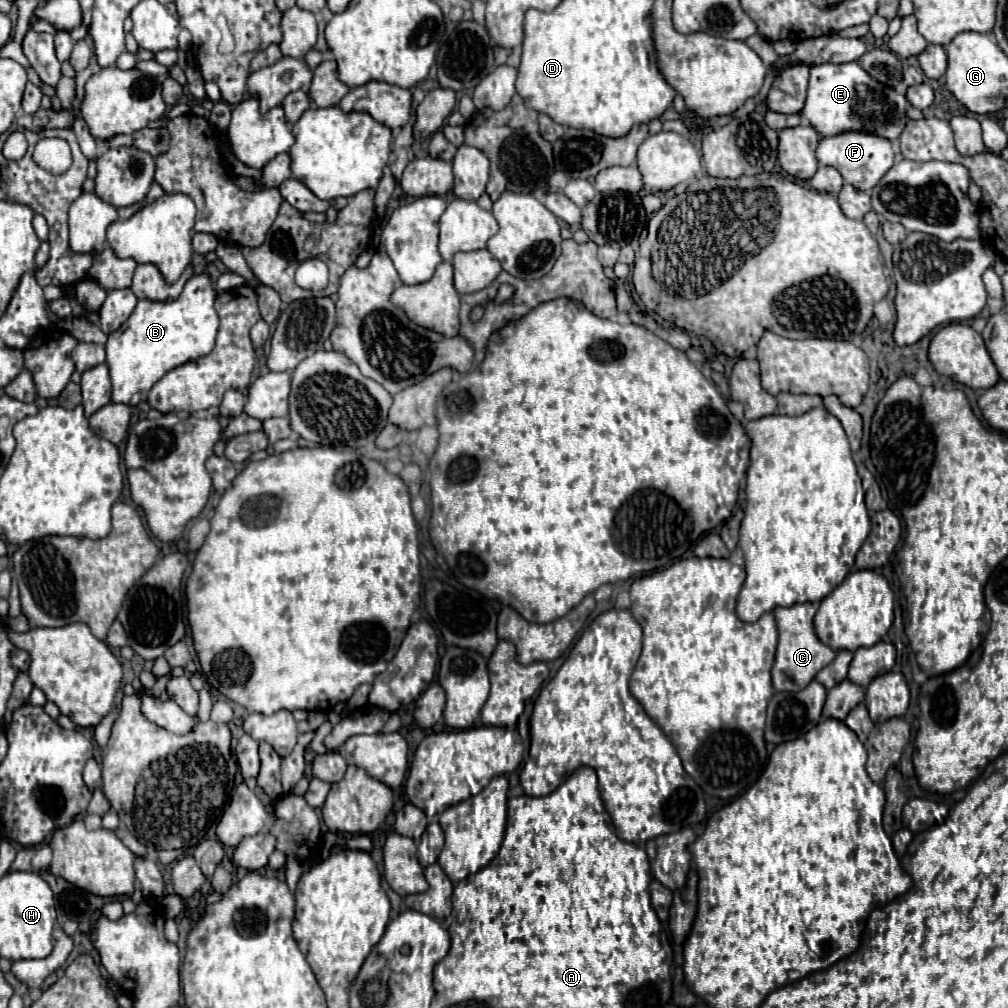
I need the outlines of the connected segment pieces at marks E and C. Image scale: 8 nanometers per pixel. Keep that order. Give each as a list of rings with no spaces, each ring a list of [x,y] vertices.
[[[850,62],[810,66],[808,96],[800,114],[808,118],[822,136],[834,136],[846,130],[864,130],[888,140],[896,140],[908,122],[906,108],[908,102],[898,90],[874,82],[858,66],[858,62]]]
[[[812,602],[794,604],[788,608],[774,608],[776,626],[778,626],[778,648],[776,648],[776,660],[772,666],[772,686],[776,690],[802,690],[808,682],[814,680],[814,676],[834,660],[836,652],[822,644],[818,636],[814,634],[814,614],[816,606]]]

